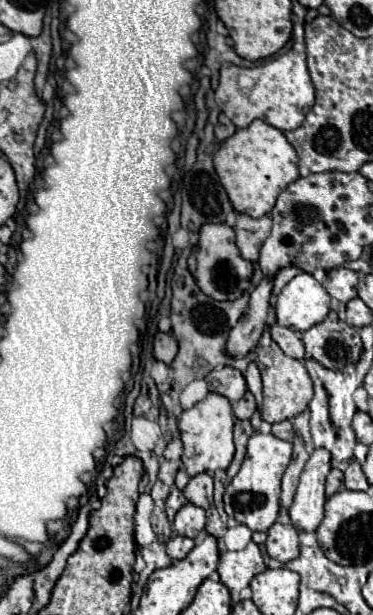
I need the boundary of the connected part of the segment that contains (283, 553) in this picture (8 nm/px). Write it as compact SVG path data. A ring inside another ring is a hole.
M274 523L268 529L266 551L272 559L280 563L288 563L300 555L300 541L298 531L290 523Z

